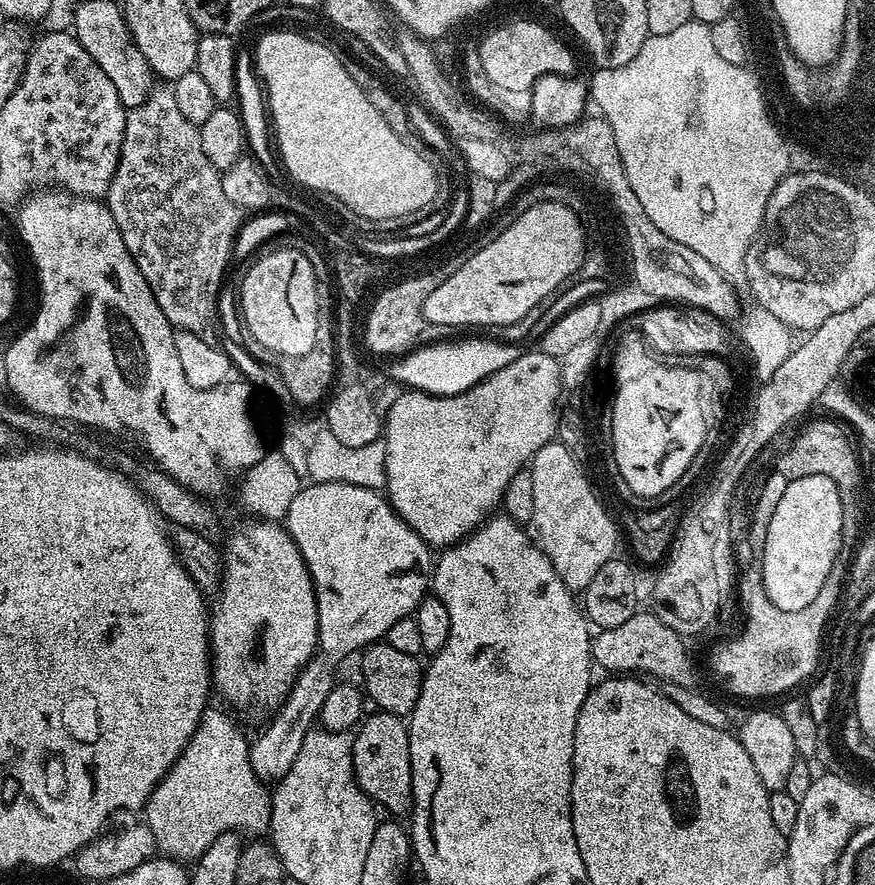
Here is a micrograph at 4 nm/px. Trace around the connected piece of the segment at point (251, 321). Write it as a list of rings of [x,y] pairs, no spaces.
[[[280,246],[276,252],[259,257],[256,265],[242,276],[244,285],[241,283],[238,289],[243,325],[267,349],[283,356],[301,356],[314,346],[318,322],[315,270],[299,247]]]

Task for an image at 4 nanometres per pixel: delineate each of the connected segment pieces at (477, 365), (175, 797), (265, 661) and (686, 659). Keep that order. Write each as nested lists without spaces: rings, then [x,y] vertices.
[[[492,336],[464,338],[462,340],[438,340],[426,346],[419,345],[409,352],[395,357],[388,366],[390,379],[413,391],[434,396],[453,396],[473,388],[490,374],[502,370],[521,356],[523,349],[517,343],[506,343]]]
[[[209,706],[204,709],[204,717],[200,719],[200,725],[194,730],[194,734],[188,740],[188,744],[185,746],[184,751],[180,753],[179,758],[173,762],[172,769],[165,772],[162,779],[157,782],[152,795],[149,796],[146,805],[146,813],[148,812],[146,828],[152,832],[156,839],[157,849],[159,849],[165,857],[171,857],[173,860],[179,862],[187,862],[186,860],[189,860],[189,862],[195,862],[199,860],[201,854],[212,845],[214,838],[218,838],[222,834],[235,831],[241,834],[247,834],[247,832],[263,832],[264,834],[269,831],[269,824],[271,822],[272,792],[269,791],[268,788],[267,790],[264,788],[267,788],[265,781],[258,779],[252,769],[252,754],[250,751],[249,737],[244,737],[243,730],[240,729],[222,709],[215,708],[215,706]]]
[[[259,518],[249,519],[249,524],[241,526],[237,532],[228,536],[228,545],[223,545],[222,559],[224,562],[224,579],[220,581],[220,590],[215,597],[216,605],[210,608],[210,663],[212,665],[212,683],[215,691],[220,691],[232,704],[248,704],[253,700],[256,704],[279,705],[287,697],[292,683],[300,671],[310,662],[316,653],[319,642],[319,606],[316,604],[316,590],[312,576],[308,572],[307,564],[295,545],[294,538],[288,533],[283,523]]]
[[[638,610],[622,626],[613,628],[601,628],[592,638],[592,658],[597,669],[605,668],[608,674],[644,674],[649,672],[652,676],[658,676],[662,682],[669,684],[681,684],[687,688],[693,687],[696,681],[696,668],[692,665],[692,656],[688,653],[685,637],[675,632],[666,622],[652,617],[646,610]]]

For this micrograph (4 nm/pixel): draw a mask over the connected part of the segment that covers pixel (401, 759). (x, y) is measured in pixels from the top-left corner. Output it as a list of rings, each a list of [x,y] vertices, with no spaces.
[[[378,710],[359,725],[353,739],[354,777],[358,786],[377,805],[409,815],[414,804],[407,723],[399,716]]]

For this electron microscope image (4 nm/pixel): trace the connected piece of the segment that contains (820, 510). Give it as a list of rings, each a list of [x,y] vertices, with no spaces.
[[[806,474],[806,478],[789,480],[786,494],[778,498],[778,507],[774,509],[774,518],[766,530],[766,550],[762,558],[762,578],[764,593],[778,606],[778,610],[793,612],[802,610],[818,598],[818,590],[826,582],[834,560],[839,553],[843,530],[842,498],[838,486],[826,478],[826,474]]]

